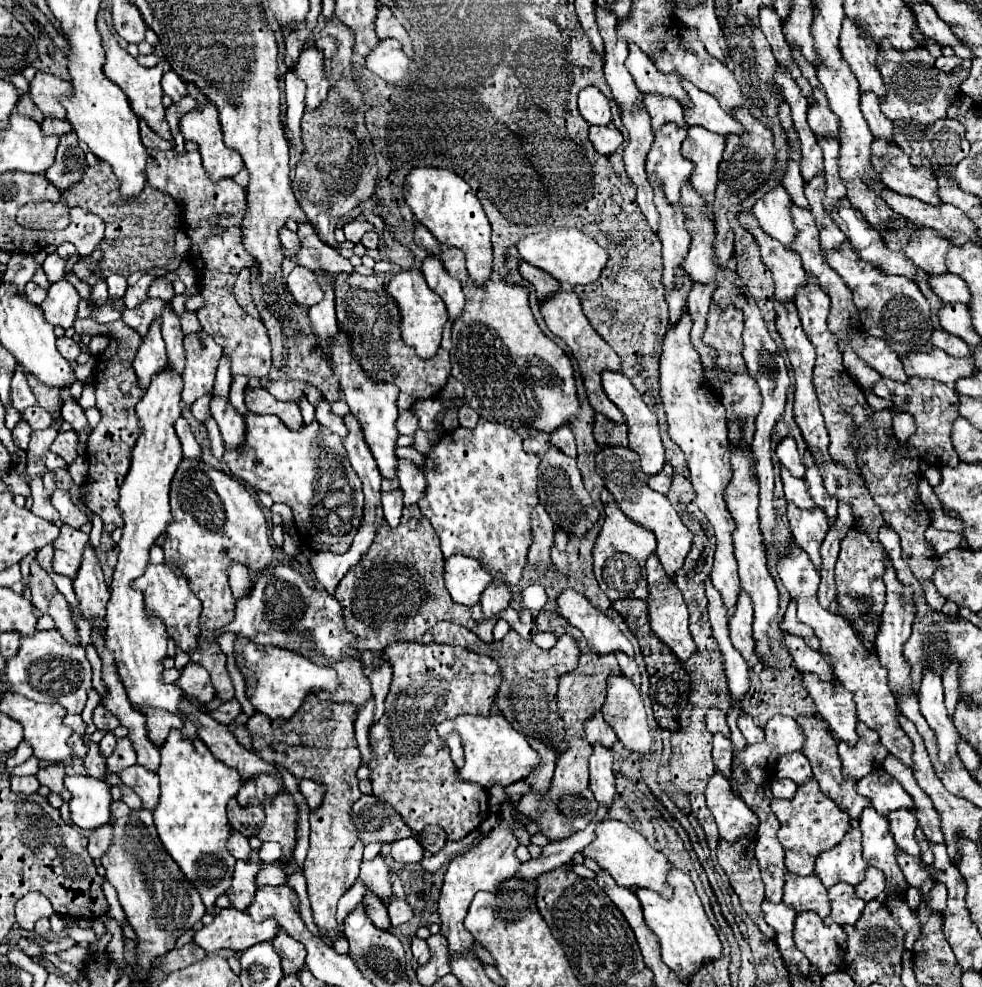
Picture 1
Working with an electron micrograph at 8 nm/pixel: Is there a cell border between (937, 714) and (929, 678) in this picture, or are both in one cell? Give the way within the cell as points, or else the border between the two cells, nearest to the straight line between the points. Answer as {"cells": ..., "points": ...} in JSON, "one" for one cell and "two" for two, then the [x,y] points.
{"cells":"one","points":[[933,709]]}

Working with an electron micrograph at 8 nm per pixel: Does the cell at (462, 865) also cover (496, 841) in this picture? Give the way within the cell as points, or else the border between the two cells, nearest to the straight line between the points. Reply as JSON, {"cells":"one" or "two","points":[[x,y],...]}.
{"cells":"one","points":[[479,853]]}

